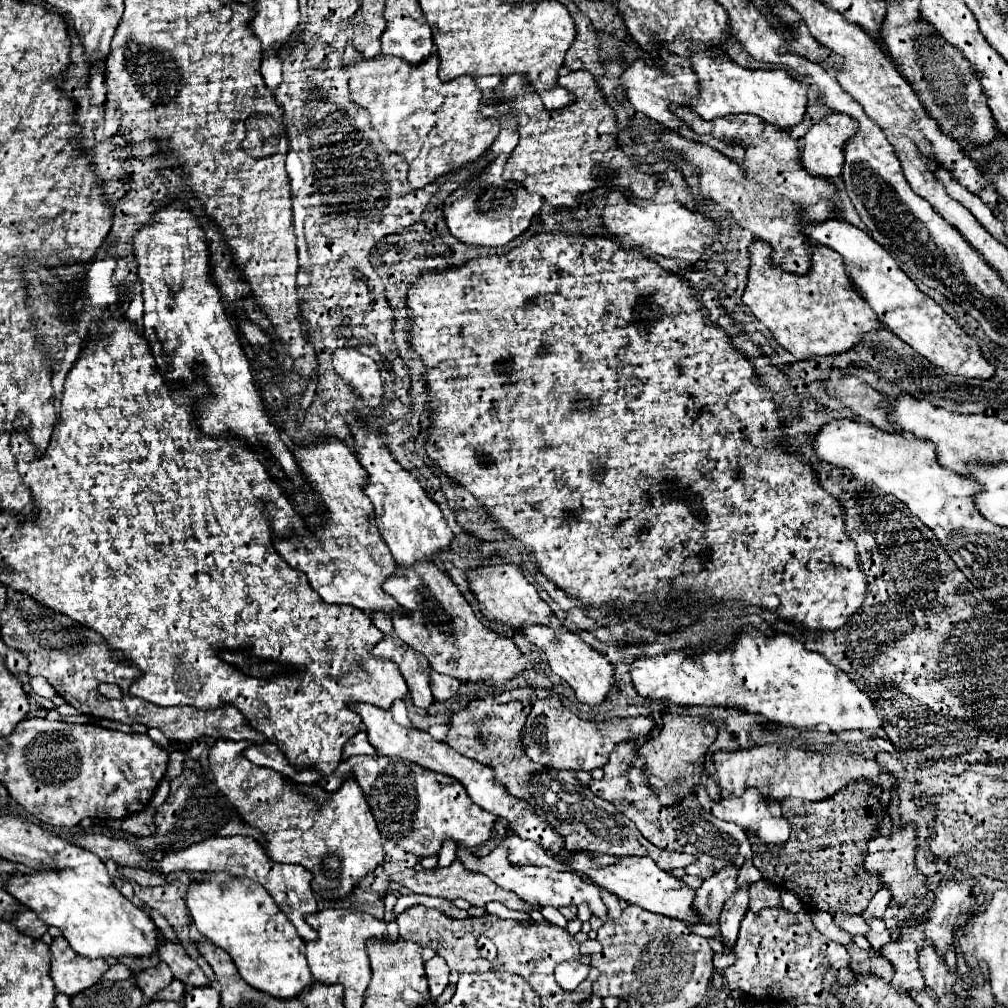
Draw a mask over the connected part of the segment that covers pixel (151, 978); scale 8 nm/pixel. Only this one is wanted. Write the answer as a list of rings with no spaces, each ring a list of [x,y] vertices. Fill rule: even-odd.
[[[161,961],[157,967],[149,967],[145,971],[139,973],[139,977],[135,977],[139,989],[145,993],[147,999],[151,999],[155,993],[159,993],[163,987],[167,987],[173,981],[171,969],[167,969],[167,965]]]

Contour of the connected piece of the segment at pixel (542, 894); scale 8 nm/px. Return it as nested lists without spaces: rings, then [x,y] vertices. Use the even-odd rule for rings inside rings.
[[[463,847],[457,849],[457,859],[463,863],[463,867],[467,871],[487,875],[493,883],[497,883],[499,887],[503,887],[507,891],[513,891],[517,897],[521,897],[523,901],[527,901],[531,905],[541,905],[541,907],[551,905],[551,907],[559,909],[559,907],[567,907],[567,905],[587,903],[591,907],[593,915],[597,915],[601,919],[609,919],[607,907],[603,905],[603,901],[599,897],[597,885],[585,883],[577,873],[559,873],[559,871],[553,871],[549,867],[519,867],[519,865],[513,865],[507,857],[509,857],[507,847],[495,847],[485,857],[475,857],[469,849],[463,849]]]

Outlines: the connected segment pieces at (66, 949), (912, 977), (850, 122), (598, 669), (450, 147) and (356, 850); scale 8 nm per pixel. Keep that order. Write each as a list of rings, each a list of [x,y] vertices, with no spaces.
[[[55,937],[51,943],[51,979],[59,993],[73,997],[83,989],[95,985],[109,969],[105,959],[87,959],[75,953],[63,937]]]
[[[899,939],[883,947],[883,955],[895,967],[895,977],[891,983],[905,987],[911,995],[925,989],[925,981],[917,965],[917,953],[917,943],[911,939]]]
[[[831,113],[805,135],[803,167],[815,177],[839,177],[843,171],[843,147],[857,131],[857,121],[843,113]]]
[[[551,623],[549,627],[547,625],[523,625],[521,633],[525,639],[529,639],[547,655],[547,663],[553,669],[553,673],[565,679],[575,689],[577,699],[581,703],[599,705],[607,699],[607,693],[611,689],[611,679],[613,679],[613,663],[603,653],[587,645],[577,633],[557,623]]]
[[[431,55],[417,65],[399,57],[373,57],[371,61],[361,61],[349,67],[351,99],[369,111],[375,131],[381,133],[381,141],[409,161],[409,183],[415,189],[425,187],[451,169],[477,161],[499,135],[497,117],[485,117],[481,113],[481,89],[475,85],[475,77],[457,77],[451,83],[443,83],[437,75],[437,65],[439,57]]]
[[[219,739],[211,751],[209,751],[209,763],[211,763],[211,771],[215,775],[215,785],[227,795],[227,799],[235,805],[235,809],[239,809],[239,815],[251,825],[261,829],[267,835],[267,855],[273,861],[279,863],[297,863],[303,865],[305,869],[309,869],[315,879],[311,881],[311,887],[317,895],[333,895],[333,897],[343,897],[349,891],[353,891],[353,887],[369,873],[375,871],[375,867],[379,863],[383,863],[383,841],[381,841],[381,833],[377,829],[377,821],[371,815],[369,803],[361,791],[361,787],[355,783],[355,777],[347,777],[345,783],[341,785],[341,789],[337,789],[335,793],[331,793],[323,803],[317,801],[309,801],[305,793],[299,793],[297,787],[289,785],[289,781],[279,775],[273,769],[263,769],[257,765],[251,765],[251,761],[247,761],[241,751],[247,749],[251,743],[249,741],[223,741]]]

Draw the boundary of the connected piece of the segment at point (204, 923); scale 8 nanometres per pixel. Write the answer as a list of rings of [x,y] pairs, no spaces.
[[[207,873],[203,881],[193,881],[187,887],[187,907],[199,933],[231,955],[251,987],[279,999],[291,999],[313,983],[305,959],[305,941],[261,883],[227,873]]]

